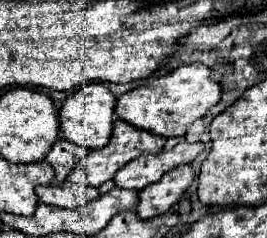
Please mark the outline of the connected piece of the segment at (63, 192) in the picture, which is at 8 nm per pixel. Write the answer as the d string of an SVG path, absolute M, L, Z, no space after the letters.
M65 181L63 185L45 185L37 189L37 197L41 203L47 205L57 205L57 207L67 207L67 209L75 209L81 207L93 199L99 197L99 189L85 185L79 187L75 183Z

